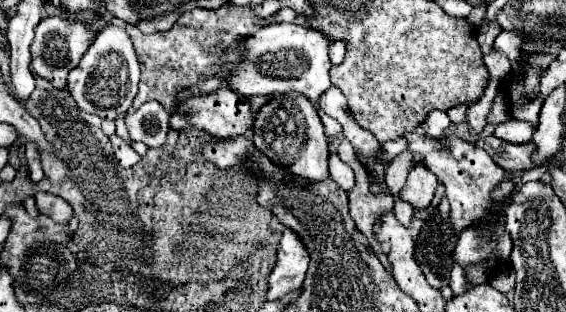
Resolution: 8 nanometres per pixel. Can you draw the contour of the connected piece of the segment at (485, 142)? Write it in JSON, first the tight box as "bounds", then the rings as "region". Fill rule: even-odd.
{"bounds":[476,136,550,172],"region":[[[480,136],[478,142],[476,142],[480,148],[484,148],[490,158],[500,166],[504,168],[506,172],[516,172],[516,170],[526,170],[526,168],[536,168],[536,166],[544,166],[548,164],[550,160],[544,160],[542,164],[534,164],[532,156],[536,152],[536,146],[532,142],[526,142],[526,144],[510,144],[510,142],[504,142],[496,136]]]}

